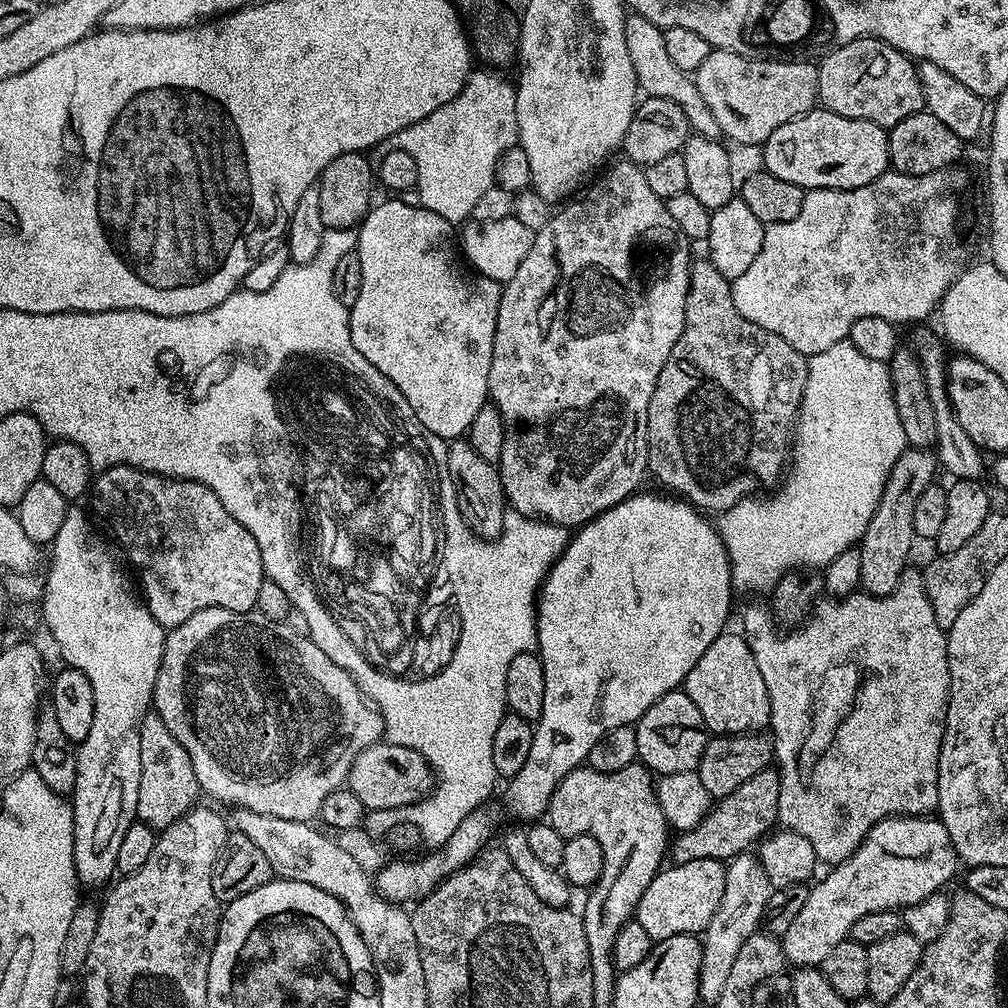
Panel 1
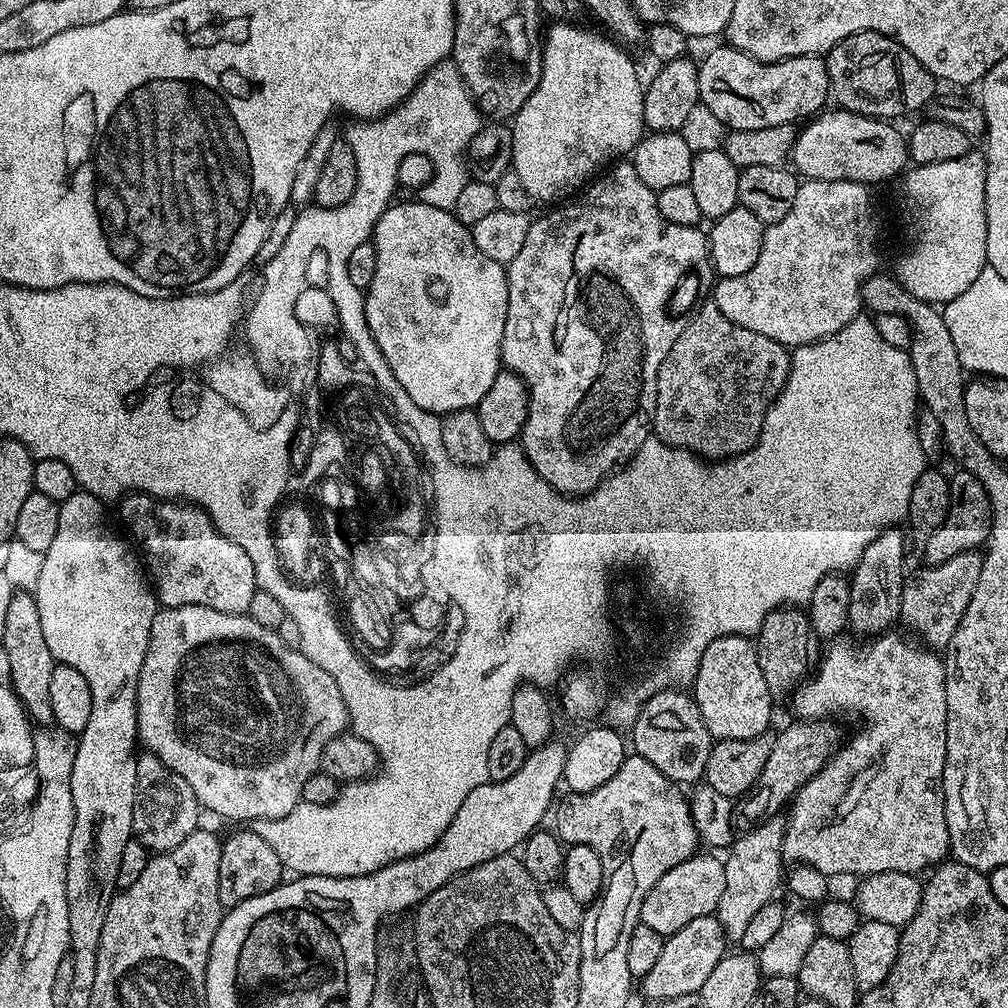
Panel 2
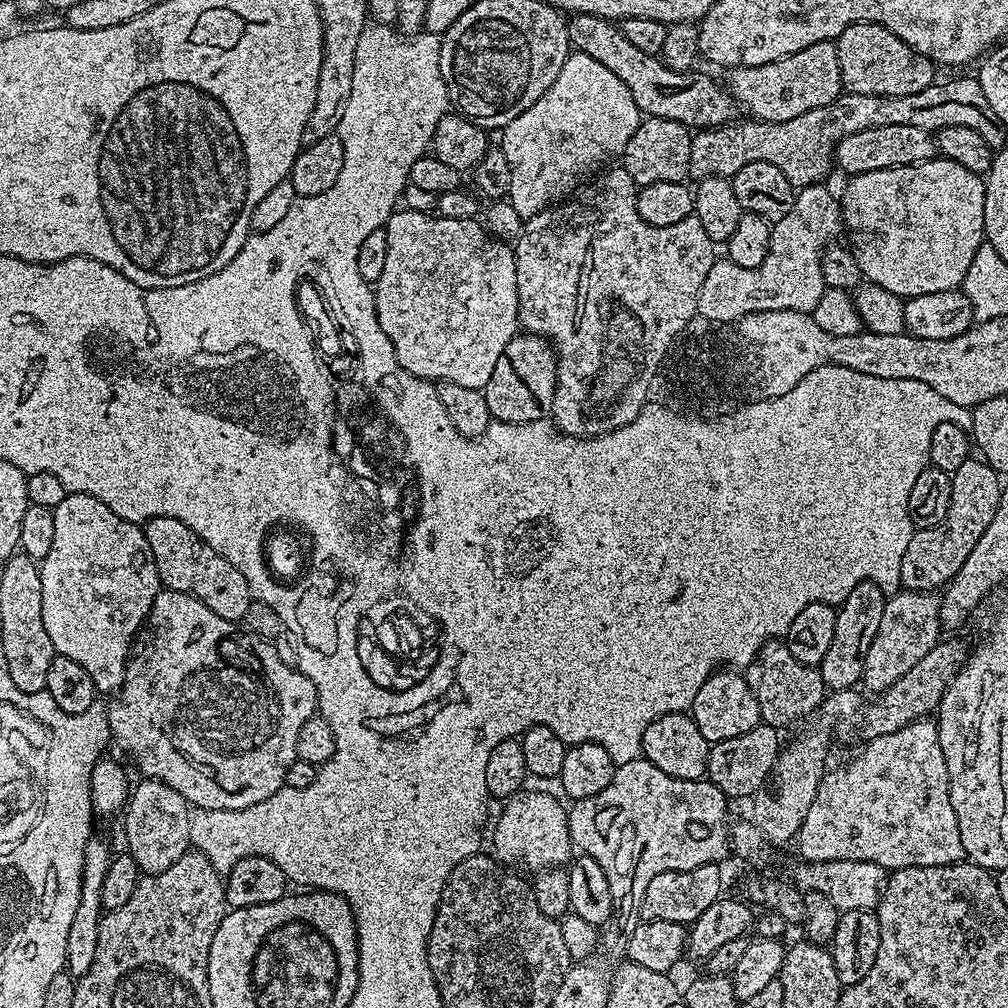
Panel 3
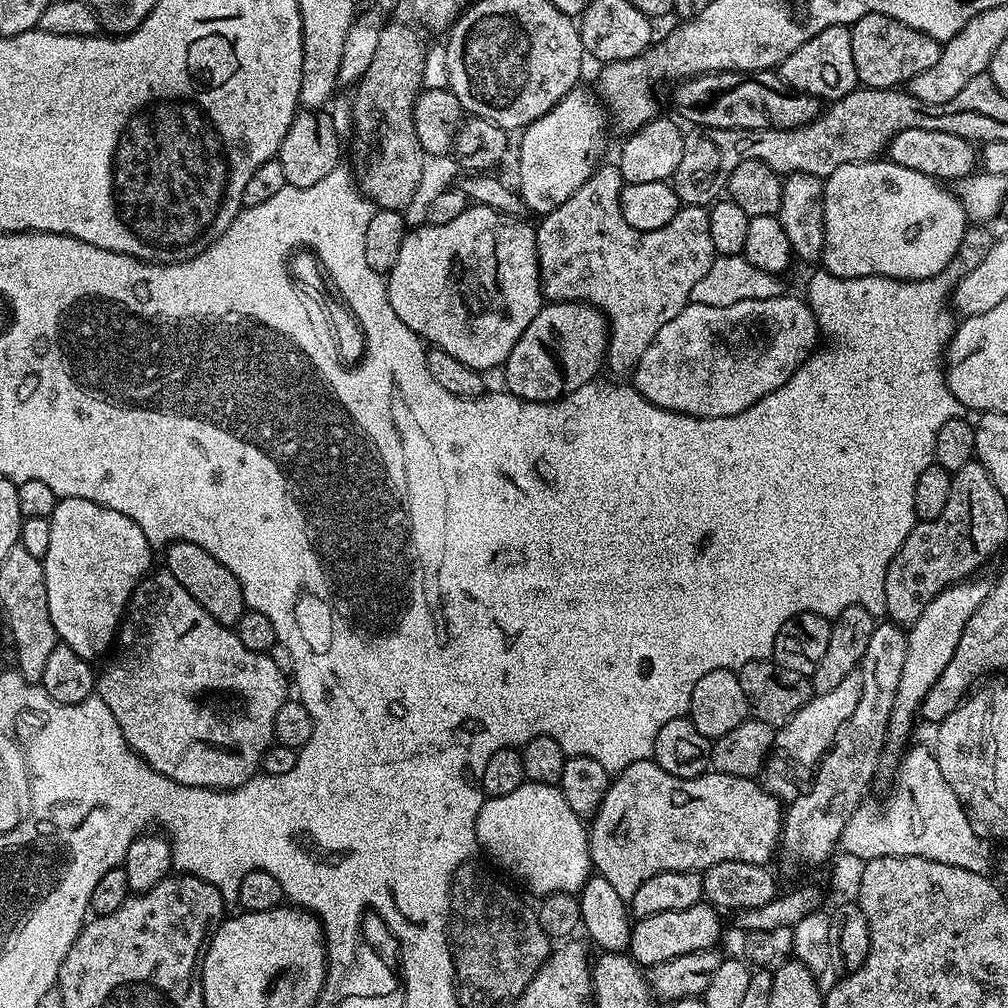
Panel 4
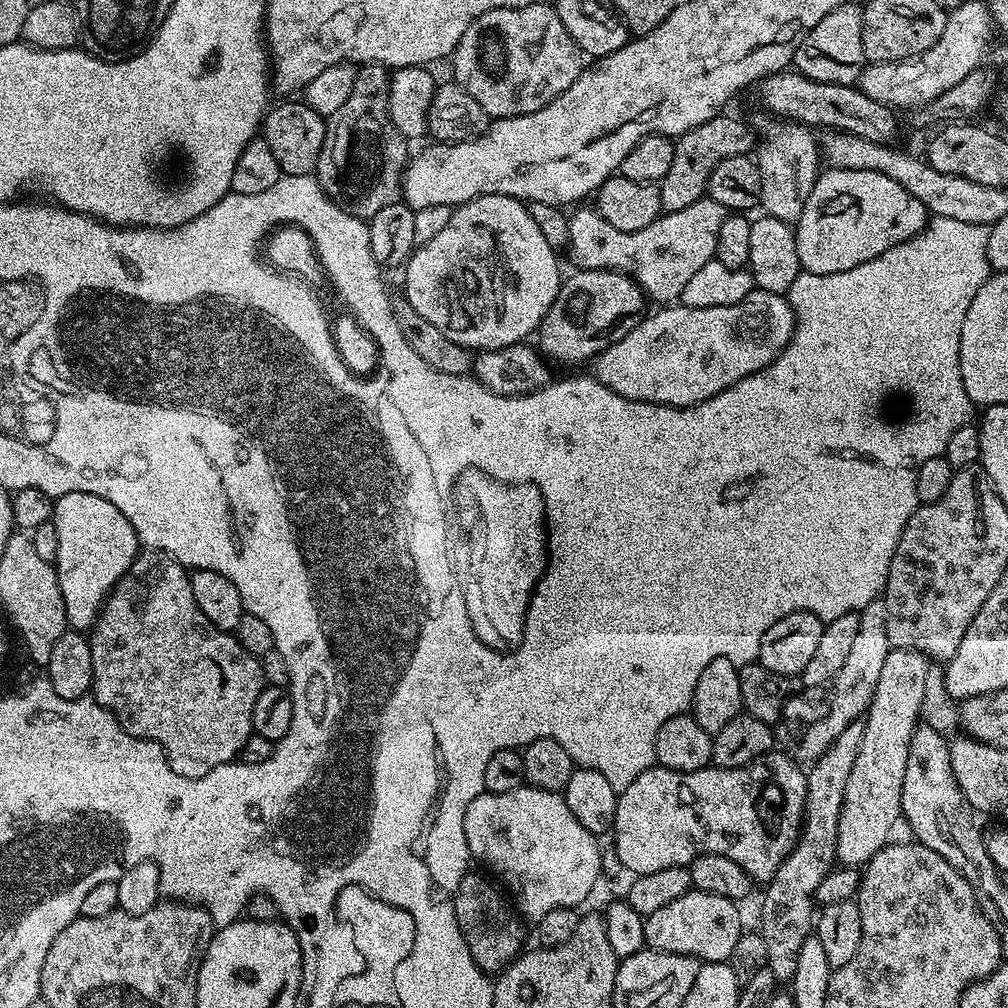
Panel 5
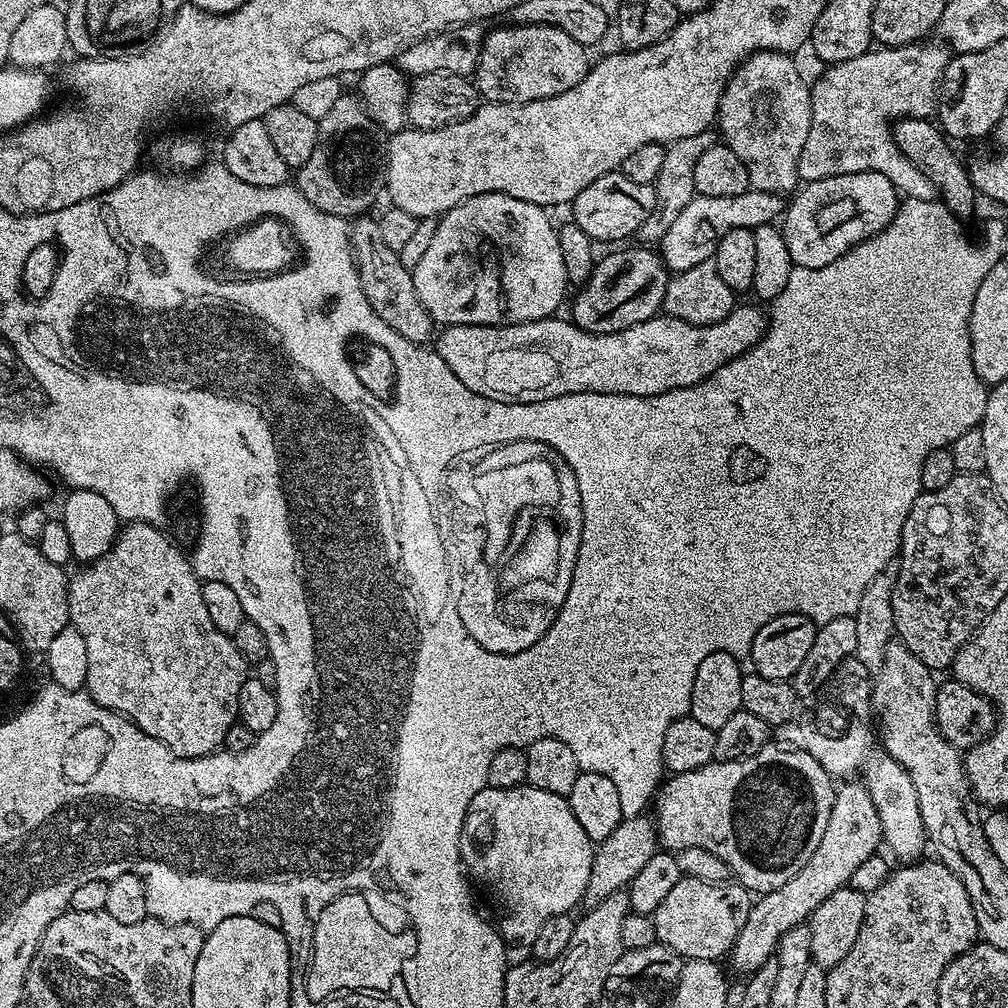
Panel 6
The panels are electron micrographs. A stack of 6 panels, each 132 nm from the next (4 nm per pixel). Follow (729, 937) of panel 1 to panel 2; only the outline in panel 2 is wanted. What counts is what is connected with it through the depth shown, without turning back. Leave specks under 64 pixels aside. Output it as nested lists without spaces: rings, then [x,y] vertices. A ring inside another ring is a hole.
[[[777,814],[771,820],[761,820],[759,824],[749,827],[745,836],[737,835],[730,845],[732,853],[724,860],[726,870],[726,890],[722,890],[722,902],[718,902],[715,915],[724,927],[724,935],[729,941],[739,942],[746,926],[772,900],[777,899],[776,891],[782,888],[786,876],[784,859],[784,833],[786,820]]]

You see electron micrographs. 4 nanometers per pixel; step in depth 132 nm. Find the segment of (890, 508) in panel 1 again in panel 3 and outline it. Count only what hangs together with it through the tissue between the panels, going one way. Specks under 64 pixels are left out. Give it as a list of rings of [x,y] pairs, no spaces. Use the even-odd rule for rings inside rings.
[[[864,580],[854,586],[854,590],[850,590],[850,594],[846,594],[846,598],[836,608],[834,638],[830,641],[830,650],[826,650],[826,658],[822,658],[818,666],[825,689],[841,692],[847,688],[855,689],[863,681],[866,653],[882,623],[885,599],[884,591],[873,580]]]

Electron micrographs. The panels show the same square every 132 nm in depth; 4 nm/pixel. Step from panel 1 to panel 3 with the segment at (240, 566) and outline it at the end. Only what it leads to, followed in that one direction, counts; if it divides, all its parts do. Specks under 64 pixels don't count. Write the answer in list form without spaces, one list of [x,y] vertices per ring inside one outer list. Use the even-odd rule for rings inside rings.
[[[150,518],[143,525],[143,530],[146,542],[150,542],[150,554],[154,554],[154,566],[160,575],[161,585],[167,591],[198,598],[198,602],[214,610],[218,618],[243,621],[246,606],[250,606],[254,597],[246,578],[242,578],[242,574],[238,574],[238,570],[234,570],[234,566],[230,566],[222,554],[210,550],[210,546],[206,546],[206,542],[202,542],[202,538],[198,538],[190,526],[178,522],[178,518]]]

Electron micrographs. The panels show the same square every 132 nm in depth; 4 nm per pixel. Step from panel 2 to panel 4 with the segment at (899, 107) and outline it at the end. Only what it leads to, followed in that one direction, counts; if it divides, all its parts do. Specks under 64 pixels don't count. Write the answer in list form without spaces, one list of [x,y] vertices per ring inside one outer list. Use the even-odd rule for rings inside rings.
[[[866,14],[851,25],[850,47],[854,50],[854,70],[857,81],[866,88],[898,88],[907,85],[922,70],[930,70],[938,62],[941,41],[906,26],[886,14]]]

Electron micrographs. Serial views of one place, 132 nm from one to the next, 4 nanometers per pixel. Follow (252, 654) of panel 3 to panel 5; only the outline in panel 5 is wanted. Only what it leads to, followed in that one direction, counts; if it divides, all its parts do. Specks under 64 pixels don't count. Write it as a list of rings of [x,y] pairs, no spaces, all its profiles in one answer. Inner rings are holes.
[[[144,550],[137,555],[132,563],[130,574],[124,576],[112,589],[108,599],[104,602],[104,607],[100,610],[100,615],[96,617],[96,623],[90,629],[90,658],[94,658],[94,678],[92,679],[91,695],[106,710],[110,710],[116,715],[119,722],[132,736],[137,736],[143,740],[152,740],[162,750],[168,759],[168,765],[174,770],[174,774],[182,774],[182,778],[202,778],[202,774],[210,774],[214,766],[231,764],[239,757],[240,752],[246,746],[246,738],[250,738],[252,731],[251,714],[254,712],[254,704],[258,701],[258,696],[266,687],[261,668],[261,661],[257,657],[251,656],[236,640],[235,635],[230,632],[218,630],[198,610],[198,602],[194,602],[194,590],[190,590],[192,577],[189,569],[183,564],[179,564],[172,556],[165,556],[163,552],[155,550]]]

